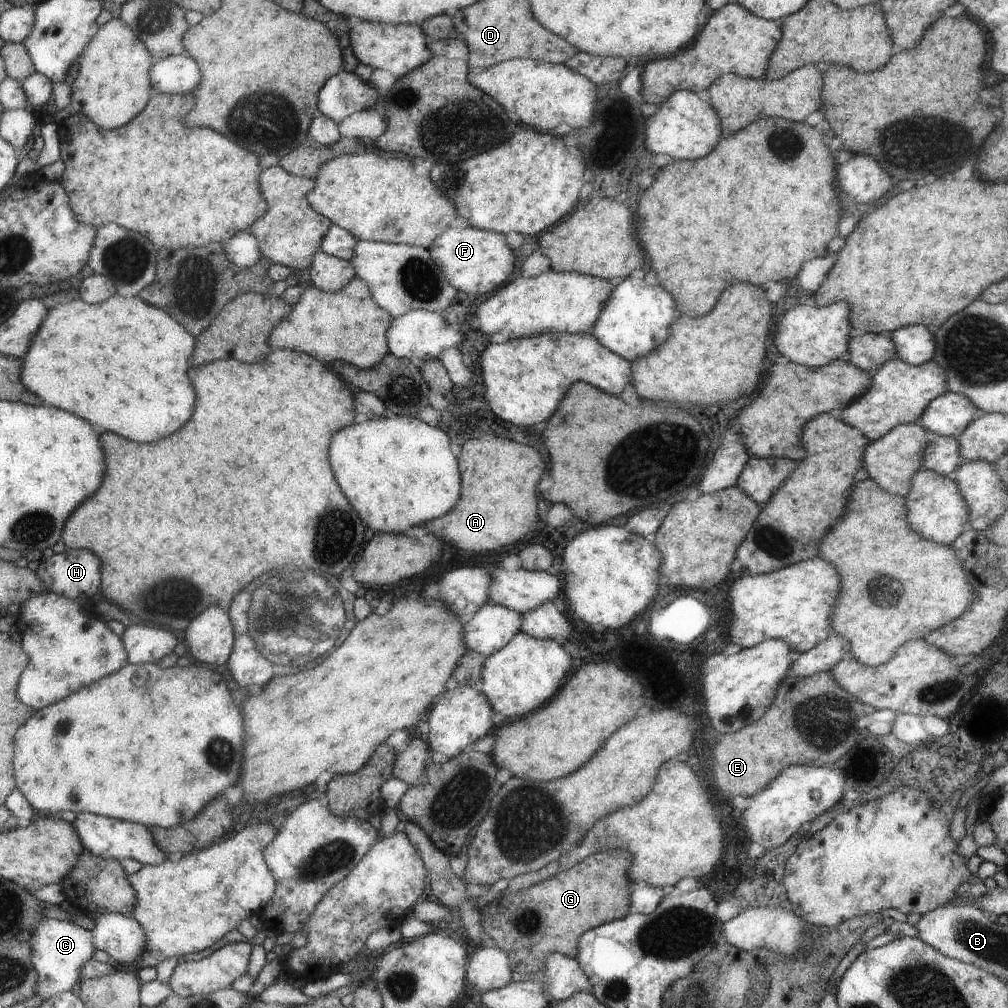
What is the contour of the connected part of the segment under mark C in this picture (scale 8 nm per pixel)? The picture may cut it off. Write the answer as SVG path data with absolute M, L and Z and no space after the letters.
M43 918L39 926L35 926L35 932L29 936L32 962L39 973L37 982L37 995L44 1001L69 991L76 991L81 978L83 966L92 960L96 948L93 944L94 934L92 930L85 930L77 926L75 922L68 920L53 920Z

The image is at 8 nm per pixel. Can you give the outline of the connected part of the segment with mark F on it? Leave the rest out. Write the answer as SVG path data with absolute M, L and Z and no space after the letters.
M473 227L448 228L433 238L427 250L429 258L448 278L449 284L460 293L480 297L487 296L497 286L501 286L513 272L513 252L505 242L505 235Z

